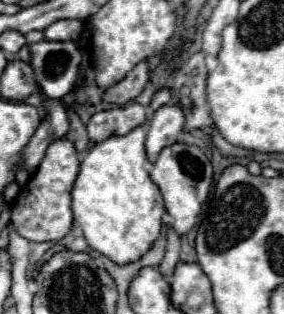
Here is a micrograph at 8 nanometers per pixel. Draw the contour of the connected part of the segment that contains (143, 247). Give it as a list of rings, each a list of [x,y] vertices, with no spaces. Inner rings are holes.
[[[141,126],[125,136],[113,136],[93,146],[81,162],[71,192],[75,222],[83,228],[87,244],[119,266],[145,256],[163,228],[165,202],[159,188],[151,182],[149,172],[153,164],[145,152],[145,130]]]

